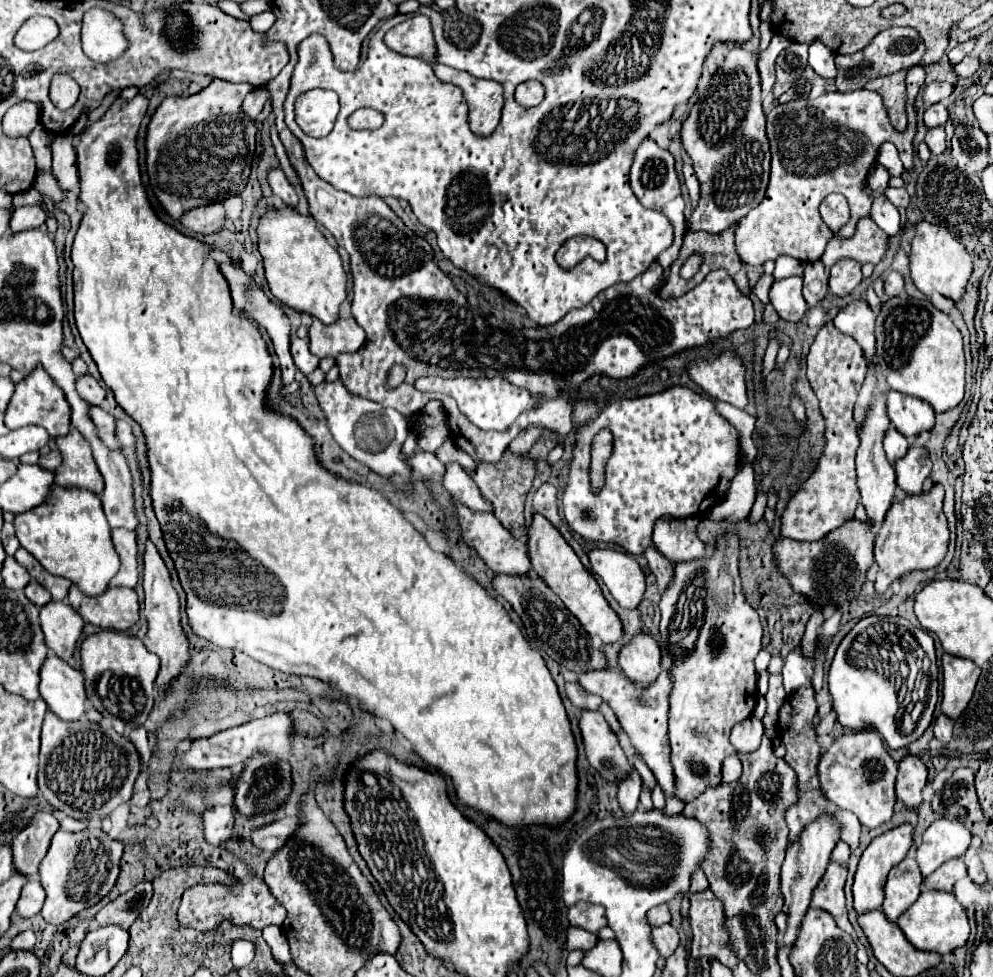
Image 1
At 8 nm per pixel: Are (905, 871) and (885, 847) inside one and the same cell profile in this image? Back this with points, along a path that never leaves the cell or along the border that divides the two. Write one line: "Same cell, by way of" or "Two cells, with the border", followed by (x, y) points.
Two cells, with the border (881, 909), (885, 900), (885, 885), (888, 874), (894, 866), (897, 866), (907, 856), (913, 844), (913, 838)

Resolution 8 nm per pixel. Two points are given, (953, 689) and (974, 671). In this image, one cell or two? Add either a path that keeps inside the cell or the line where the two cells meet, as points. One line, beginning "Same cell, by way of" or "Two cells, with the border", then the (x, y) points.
Same cell, by way of (966, 684)

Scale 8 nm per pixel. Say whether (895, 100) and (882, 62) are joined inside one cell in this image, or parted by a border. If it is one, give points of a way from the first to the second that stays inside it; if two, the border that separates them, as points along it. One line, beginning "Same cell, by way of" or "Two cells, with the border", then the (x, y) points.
Two cells, with the border (864, 87), (870, 80), (874, 78), (888, 76), (902, 69), (909, 69)

